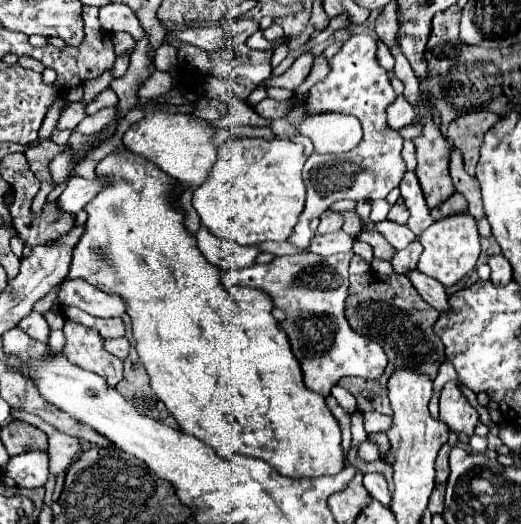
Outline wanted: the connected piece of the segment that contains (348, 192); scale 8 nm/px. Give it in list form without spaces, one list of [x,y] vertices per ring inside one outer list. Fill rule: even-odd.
[[[356,34],[348,38],[340,52],[328,60],[330,72],[328,76],[310,88],[308,94],[308,110],[310,112],[342,112],[352,114],[360,120],[364,138],[362,142],[350,150],[348,154],[340,156],[320,156],[310,154],[302,178],[308,188],[306,208],[290,236],[290,242],[298,248],[308,248],[312,230],[310,220],[320,216],[324,210],[330,208],[332,202],[350,198],[350,200],[380,200],[386,198],[392,188],[396,188],[406,172],[406,164],[400,156],[402,150],[402,136],[386,124],[386,106],[394,100],[396,92],[390,86],[386,70],[376,62],[376,38],[368,34]]]

